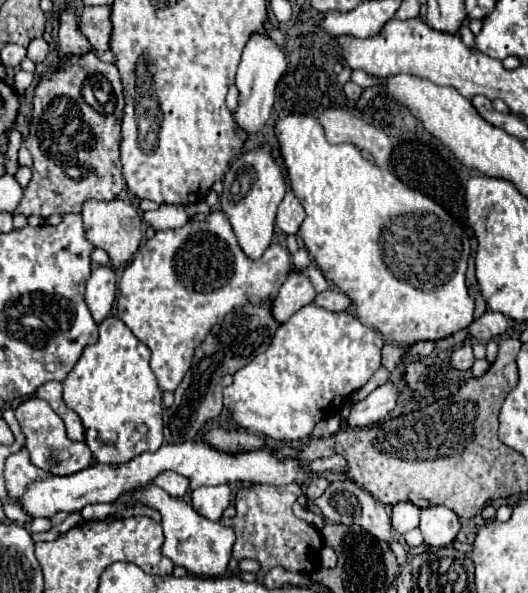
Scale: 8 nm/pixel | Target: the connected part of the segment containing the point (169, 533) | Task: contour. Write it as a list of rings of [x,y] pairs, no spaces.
[[[157,485],[137,489],[131,499],[139,501],[143,505],[149,505],[153,509],[159,509],[159,513],[163,517],[161,525],[165,531],[165,543],[163,543],[161,551],[175,565],[181,565],[189,573],[199,575],[199,577],[219,577],[225,573],[229,559],[231,559],[233,543],[235,543],[235,533],[231,527],[227,529],[219,521],[209,521],[209,519],[201,517],[187,501],[179,501],[175,497],[169,497]]]

